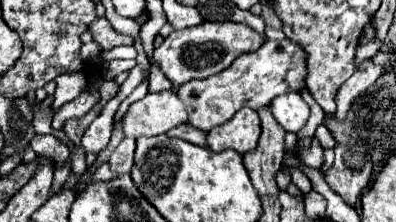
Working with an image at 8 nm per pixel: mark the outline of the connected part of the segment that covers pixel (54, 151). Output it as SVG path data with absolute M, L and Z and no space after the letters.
M34 135L30 147L36 151L38 157L48 157L56 165L64 165L68 161L68 147L54 135Z

